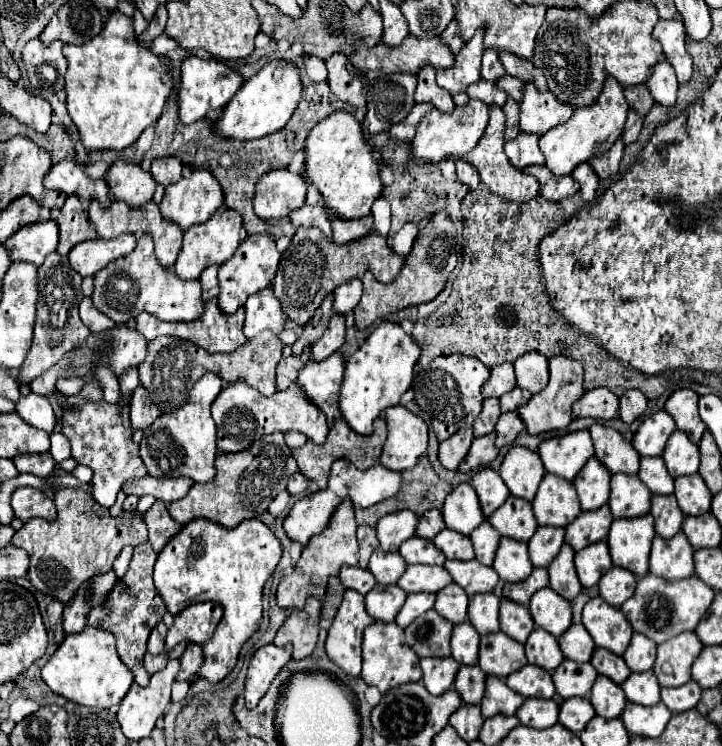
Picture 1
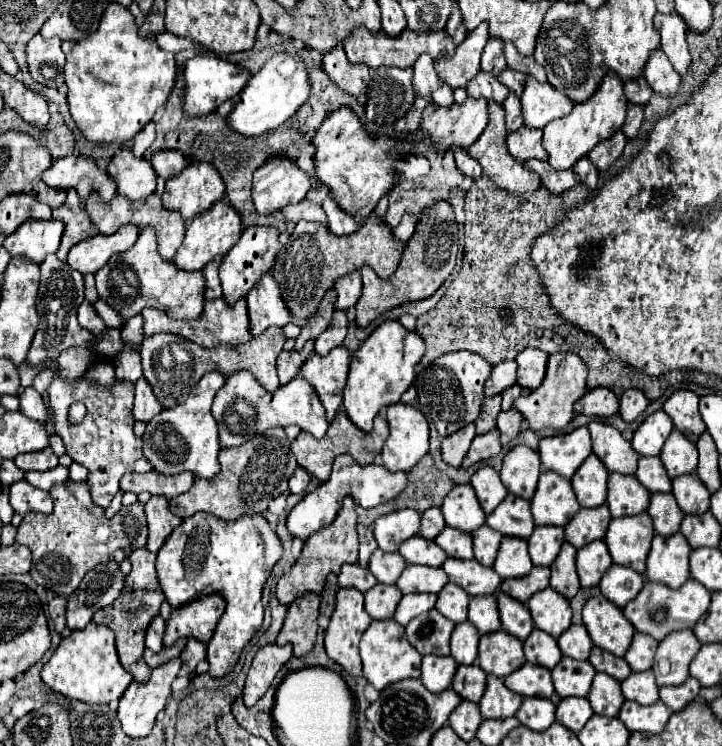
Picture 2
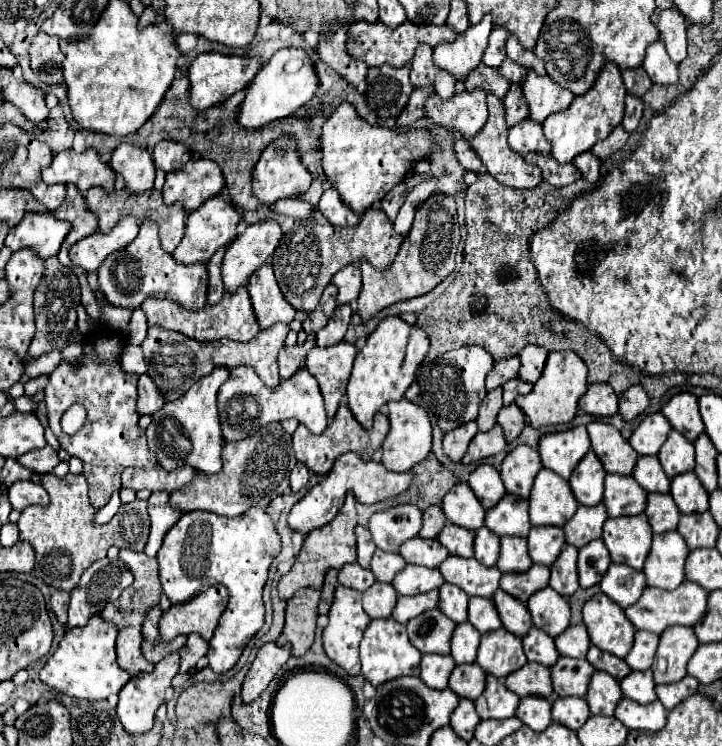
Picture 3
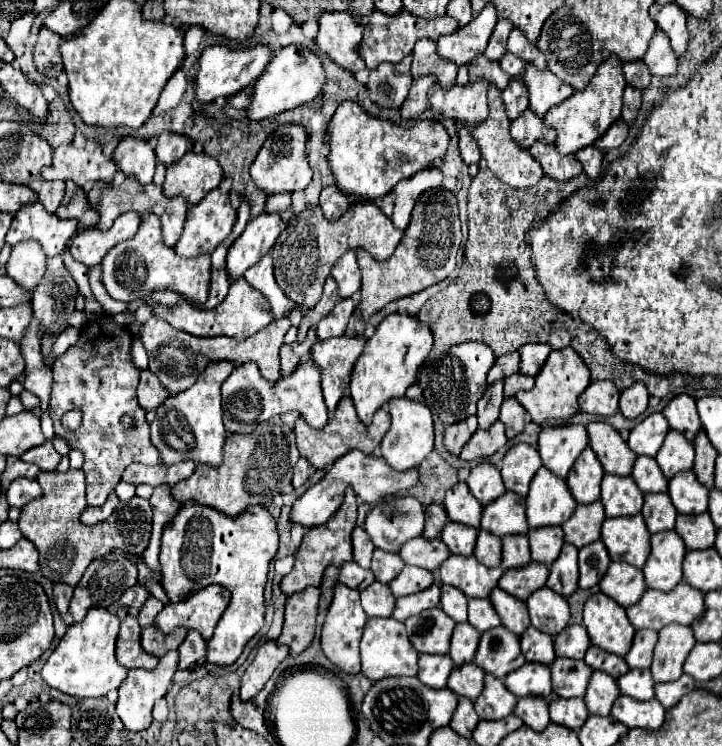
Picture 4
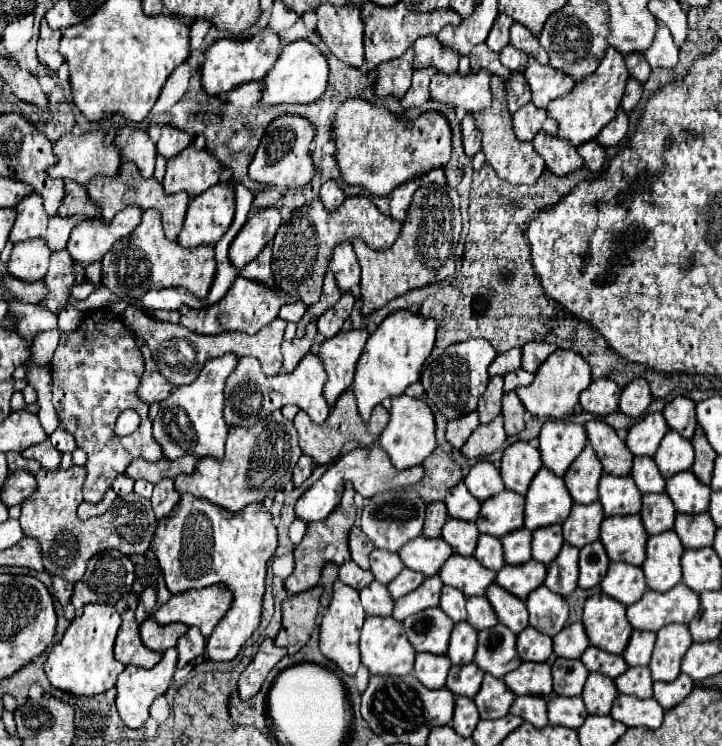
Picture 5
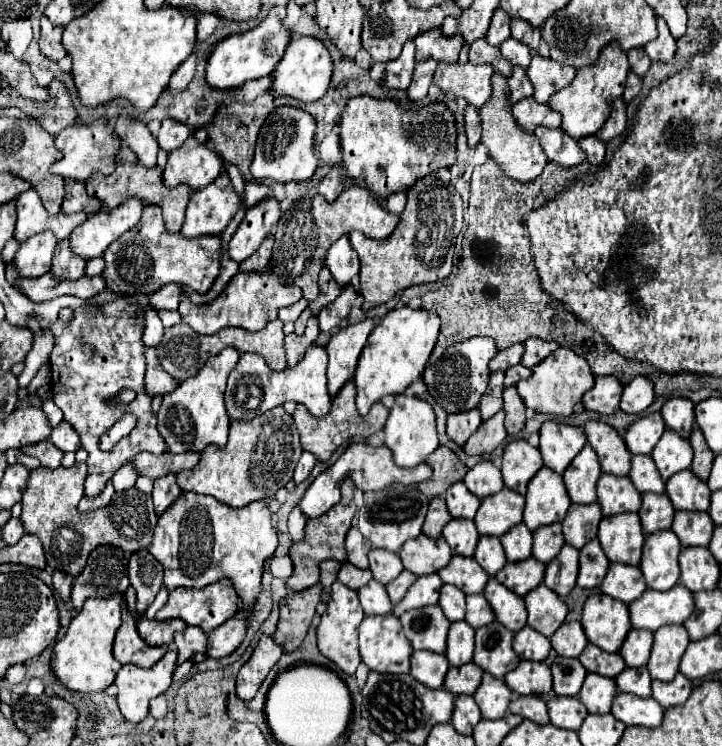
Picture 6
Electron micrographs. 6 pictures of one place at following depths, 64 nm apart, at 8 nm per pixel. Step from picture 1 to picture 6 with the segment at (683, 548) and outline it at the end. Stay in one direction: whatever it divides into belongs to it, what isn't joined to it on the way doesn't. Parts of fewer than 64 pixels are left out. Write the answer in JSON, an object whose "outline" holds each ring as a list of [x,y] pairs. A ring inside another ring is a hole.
{"outline":[[[660,530],[648,534],[642,548],[640,570],[652,590],[670,590],[680,576],[678,568],[680,540],[672,530]]]}

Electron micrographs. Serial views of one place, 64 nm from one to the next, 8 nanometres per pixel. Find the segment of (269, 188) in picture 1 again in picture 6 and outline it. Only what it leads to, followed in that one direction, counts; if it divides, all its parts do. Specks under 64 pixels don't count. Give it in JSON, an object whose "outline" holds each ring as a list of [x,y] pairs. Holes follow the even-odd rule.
{"outline":[[[294,106],[274,108],[258,132],[256,154],[250,166],[252,176],[258,180],[272,178],[278,182],[290,182],[290,180],[304,182],[312,178],[318,166],[318,158],[314,154],[314,130],[316,130],[316,120],[308,112]]]}

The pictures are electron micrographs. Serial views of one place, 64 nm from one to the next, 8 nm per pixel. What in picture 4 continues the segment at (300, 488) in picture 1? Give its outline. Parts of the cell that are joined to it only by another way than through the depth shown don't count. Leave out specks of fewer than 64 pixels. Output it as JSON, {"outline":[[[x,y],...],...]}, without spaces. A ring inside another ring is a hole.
{"outline":[[[300,458],[298,462],[296,462],[296,466],[294,466],[294,478],[292,478],[292,486],[294,488],[300,488],[306,480],[308,480],[308,476],[312,474],[312,466],[308,464],[308,460],[306,458]]]}

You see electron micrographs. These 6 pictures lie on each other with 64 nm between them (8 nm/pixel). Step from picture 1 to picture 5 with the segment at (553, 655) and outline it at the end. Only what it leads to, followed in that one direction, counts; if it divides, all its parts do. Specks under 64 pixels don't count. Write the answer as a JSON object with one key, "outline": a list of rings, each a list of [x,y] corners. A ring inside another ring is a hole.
{"outline":[[[528,626],[518,634],[516,650],[522,660],[546,662],[548,656],[552,654],[552,638],[540,634],[536,628]]]}

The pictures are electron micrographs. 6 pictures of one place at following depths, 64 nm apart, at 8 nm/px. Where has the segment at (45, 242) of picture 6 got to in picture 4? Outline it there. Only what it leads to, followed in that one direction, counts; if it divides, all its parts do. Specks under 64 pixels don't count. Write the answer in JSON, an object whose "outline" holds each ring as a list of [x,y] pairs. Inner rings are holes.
{"outline":[[[32,240],[16,244],[6,264],[6,272],[26,290],[38,286],[46,272],[46,254],[42,252],[40,244]]]}

